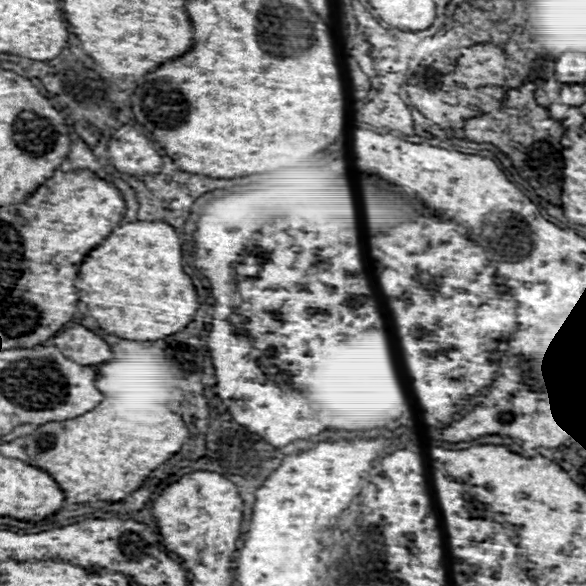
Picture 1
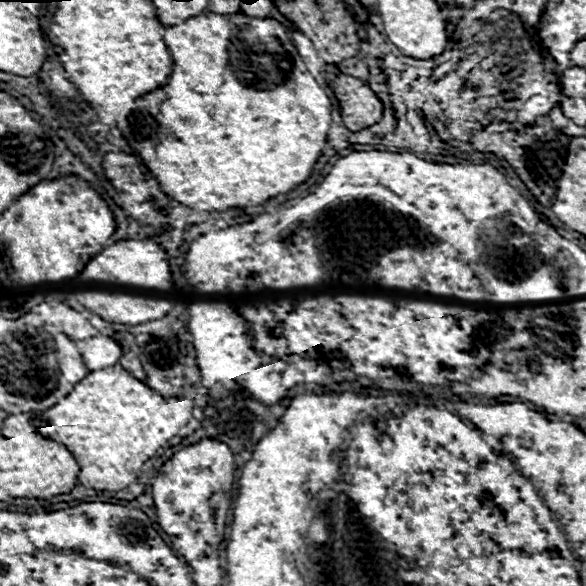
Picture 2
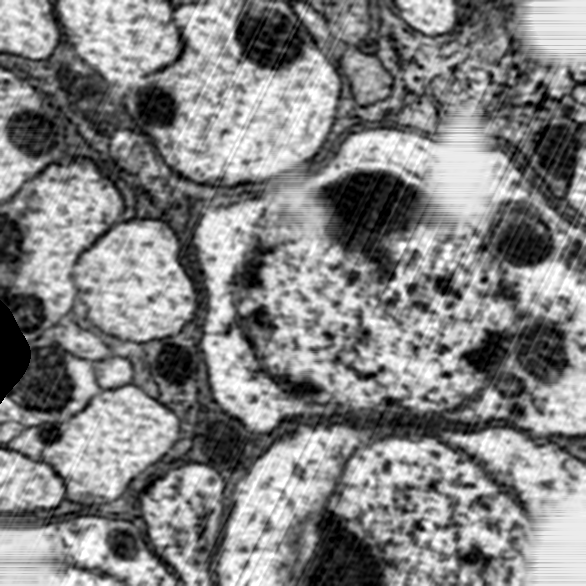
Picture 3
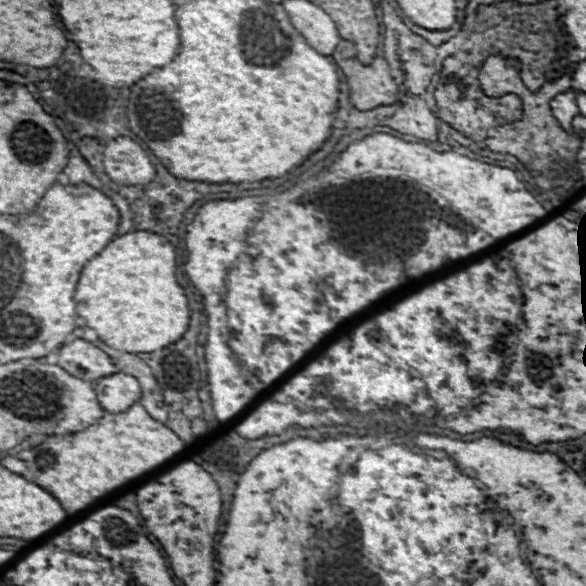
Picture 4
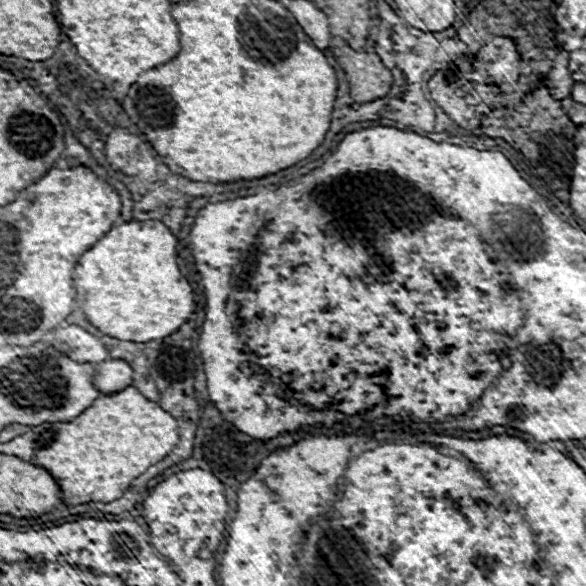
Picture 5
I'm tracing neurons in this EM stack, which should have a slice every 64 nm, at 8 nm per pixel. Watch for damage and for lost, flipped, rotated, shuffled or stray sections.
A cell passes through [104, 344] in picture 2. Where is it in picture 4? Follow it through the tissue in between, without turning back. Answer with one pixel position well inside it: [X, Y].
[118, 392]

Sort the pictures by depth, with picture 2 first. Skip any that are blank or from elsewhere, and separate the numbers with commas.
2, 3, 5, 1, 4

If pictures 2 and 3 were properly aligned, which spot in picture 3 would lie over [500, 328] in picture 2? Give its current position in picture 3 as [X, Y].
[488, 349]

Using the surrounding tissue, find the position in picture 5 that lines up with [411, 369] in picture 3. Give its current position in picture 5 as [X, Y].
[411, 369]

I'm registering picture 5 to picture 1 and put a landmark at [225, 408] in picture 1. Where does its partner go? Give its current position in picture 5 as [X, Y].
[213, 411]

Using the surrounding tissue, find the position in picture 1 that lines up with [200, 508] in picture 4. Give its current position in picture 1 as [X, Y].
[224, 524]

